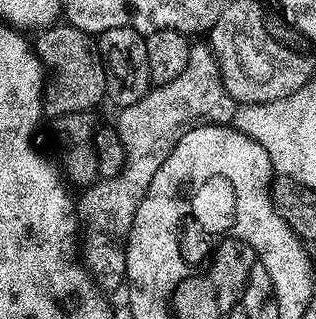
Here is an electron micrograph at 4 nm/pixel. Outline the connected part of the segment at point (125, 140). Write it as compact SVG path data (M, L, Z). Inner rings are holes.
M198 44L191 45L190 59L188 68L176 76L176 80L168 80L168 84L155 86L143 96L140 101L131 106L123 106L117 111L118 119L116 125L118 128L117 141L126 149L126 163L122 166L119 174L114 174L111 178L106 176L99 177L97 182L91 186L85 187L81 191L82 199L77 199L76 214L79 219L86 221L86 254L90 257L90 266L88 273L93 278L98 289L103 292L111 292L118 285L126 282L126 238L132 228L132 220L136 216L136 208L140 208L140 200L148 192L148 184L152 184L152 176L168 160L172 148L192 128L197 126L224 126L233 123L236 103L232 96L225 90L225 84L219 78L218 64L213 51L209 45Z

